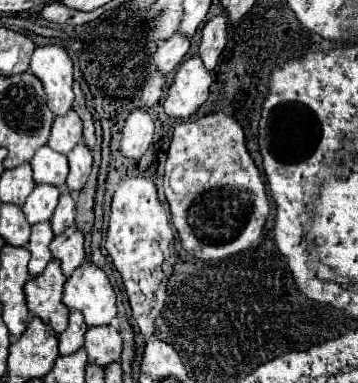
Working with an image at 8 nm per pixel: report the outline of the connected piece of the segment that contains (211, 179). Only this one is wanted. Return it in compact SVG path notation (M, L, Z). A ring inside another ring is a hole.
M224 113L176 125L166 159L164 193L182 249L202 261L224 259L250 247L270 213L266 187L246 149L242 127Z

